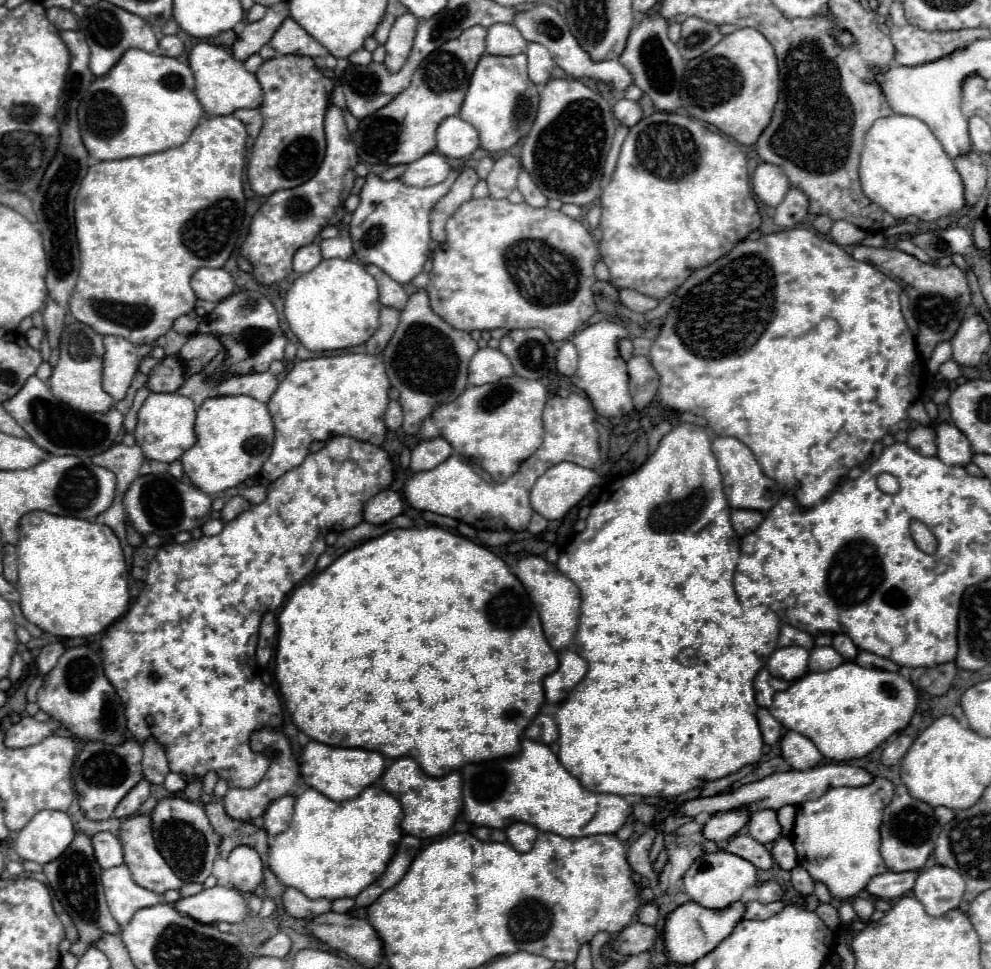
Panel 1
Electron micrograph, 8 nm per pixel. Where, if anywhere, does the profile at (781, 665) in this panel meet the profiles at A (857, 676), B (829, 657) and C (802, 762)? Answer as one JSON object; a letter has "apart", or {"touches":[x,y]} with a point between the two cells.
{"A":{"touches":[800,677]},"B":{"touches":[808,661]},"C":"apart"}

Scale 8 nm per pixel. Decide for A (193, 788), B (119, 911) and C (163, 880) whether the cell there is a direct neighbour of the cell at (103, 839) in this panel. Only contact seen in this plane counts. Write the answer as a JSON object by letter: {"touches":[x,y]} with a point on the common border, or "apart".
{"A":"apart","B":{"touches":[113,866]},"C":{"touches":[121,848]}}

